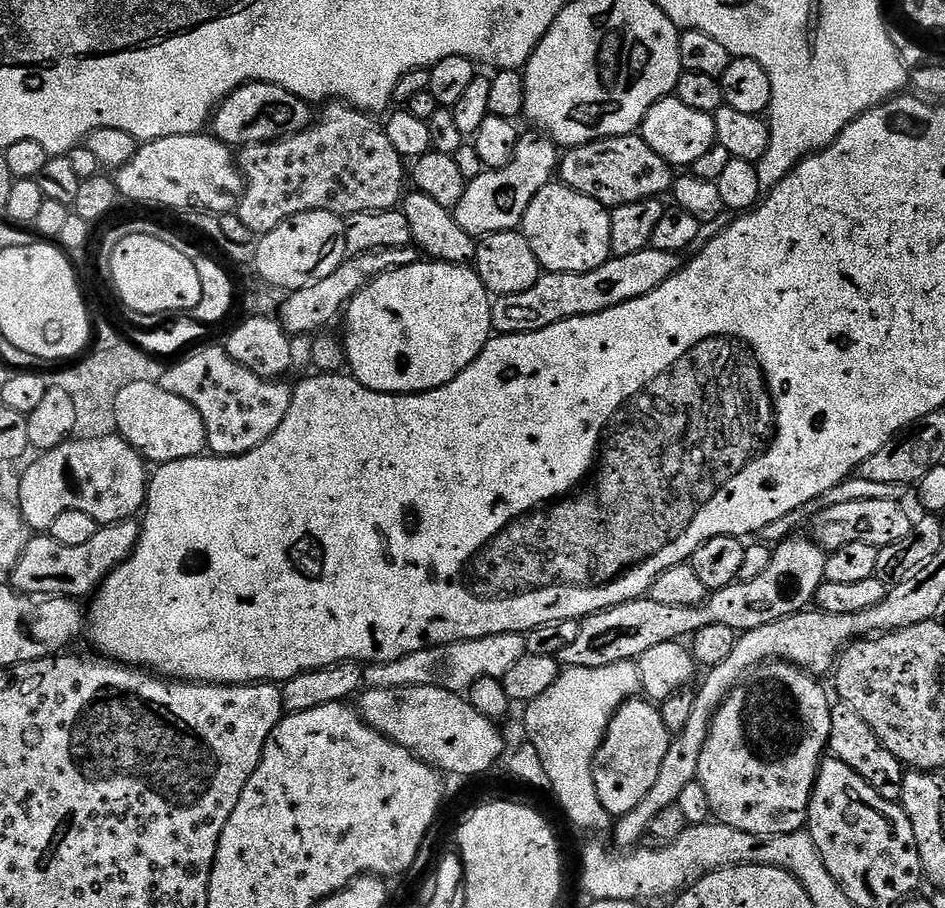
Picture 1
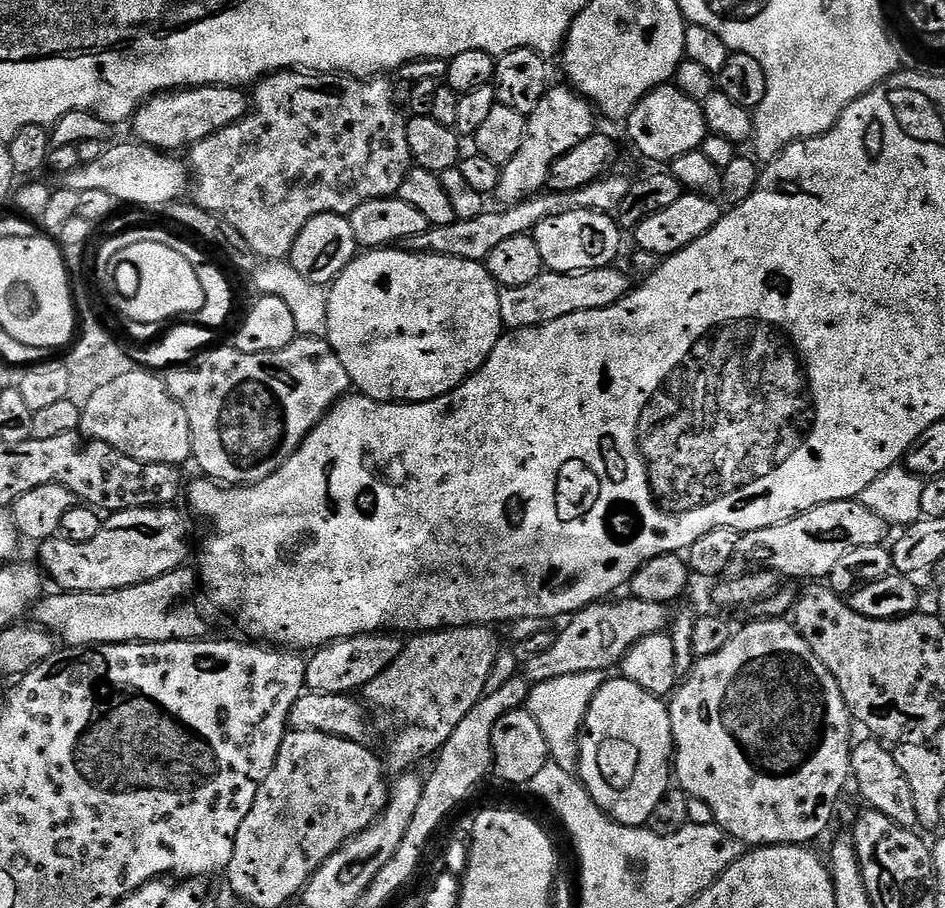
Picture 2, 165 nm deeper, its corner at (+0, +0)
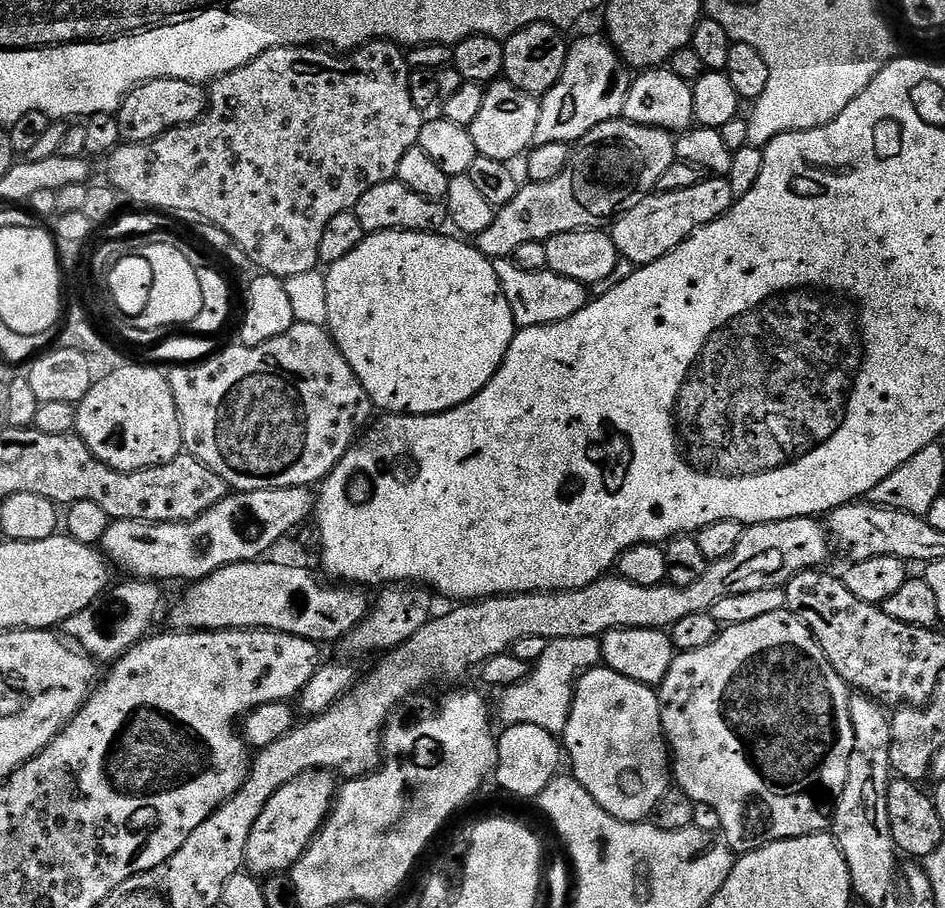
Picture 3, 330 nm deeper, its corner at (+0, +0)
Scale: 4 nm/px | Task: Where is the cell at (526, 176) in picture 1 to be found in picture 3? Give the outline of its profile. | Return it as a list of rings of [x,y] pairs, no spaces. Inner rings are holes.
[[[603,35],[600,36],[584,36],[581,40],[573,39],[569,43],[558,82],[540,100],[538,130],[534,130],[533,145],[558,142],[572,146],[590,134],[594,126],[602,126],[602,122],[623,117],[626,94],[633,77],[628,76],[629,65],[624,63],[620,53]]]

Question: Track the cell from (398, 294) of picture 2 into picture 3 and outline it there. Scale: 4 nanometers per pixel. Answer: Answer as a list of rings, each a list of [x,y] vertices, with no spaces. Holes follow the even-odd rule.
[[[374,232],[365,235],[364,241],[346,258],[334,262],[326,272],[326,299],[330,309],[327,329],[332,334],[333,342],[342,350],[346,362],[350,362],[350,370],[362,382],[366,394],[370,394],[373,405],[381,408],[381,413],[393,416],[436,416],[439,412],[450,410],[454,406],[462,406],[462,402],[470,402],[478,390],[498,374],[502,366],[502,358],[506,358],[506,350],[510,350],[510,342],[518,331],[514,322],[514,314],[510,314],[510,302],[506,302],[506,294],[502,294],[502,286],[498,282],[498,274],[494,274],[494,266],[488,257],[476,249],[475,243],[455,235],[444,236],[440,232]]]

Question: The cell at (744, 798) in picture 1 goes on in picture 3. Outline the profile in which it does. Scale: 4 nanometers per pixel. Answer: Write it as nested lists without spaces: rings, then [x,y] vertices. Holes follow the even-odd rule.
[[[785,610],[765,614],[762,618],[754,618],[754,622],[742,622],[742,626],[724,628],[714,638],[714,642],[710,642],[710,646],[702,646],[702,650],[677,652],[666,678],[658,685],[658,695],[664,739],[668,741],[670,764],[674,769],[675,787],[681,788],[696,805],[705,804],[717,812],[722,839],[733,853],[753,852],[770,842],[813,836],[831,829],[832,815],[836,813],[836,804],[846,786],[846,770],[850,770],[850,754],[854,750],[850,689],[836,673],[834,666],[830,666],[814,634],[810,634],[810,630],[794,613]]]

